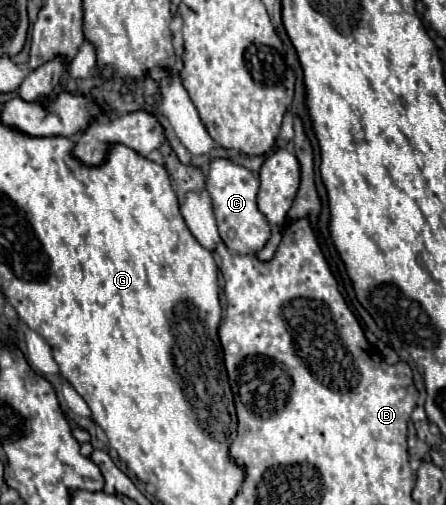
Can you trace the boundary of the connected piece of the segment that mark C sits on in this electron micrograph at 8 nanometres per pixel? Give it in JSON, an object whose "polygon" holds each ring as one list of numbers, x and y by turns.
{"polygon":[[215,159,215,161,211,161,211,169,209,169,209,177,207,177,207,191,213,199,213,209,217,215,219,235,221,235,223,243,231,251,241,253,241,255,259,253,271,237,271,227,265,219,265,215,257,207,259,179,241,165,235,165,227,159]]}

